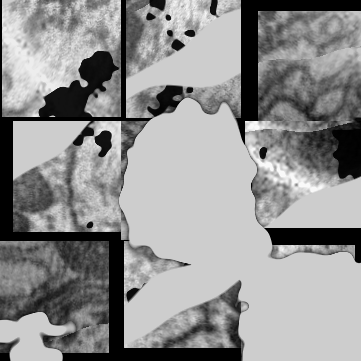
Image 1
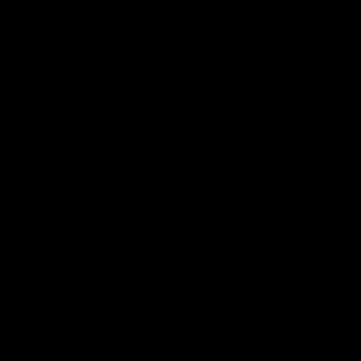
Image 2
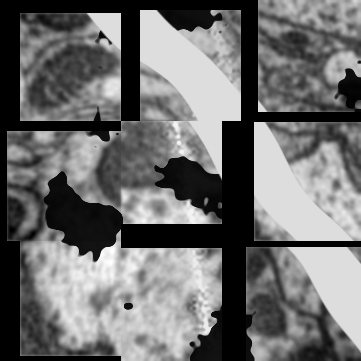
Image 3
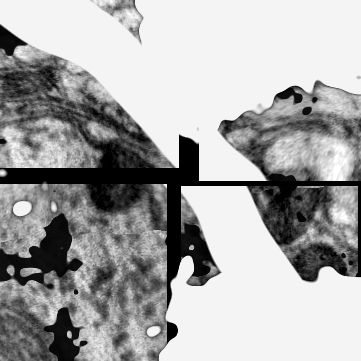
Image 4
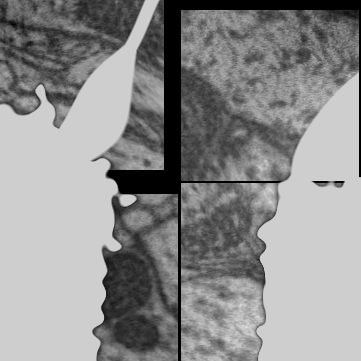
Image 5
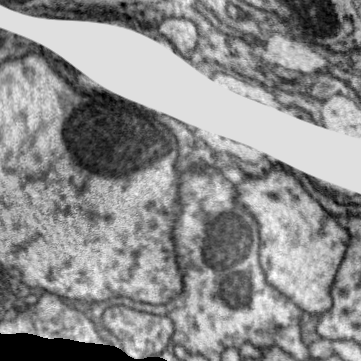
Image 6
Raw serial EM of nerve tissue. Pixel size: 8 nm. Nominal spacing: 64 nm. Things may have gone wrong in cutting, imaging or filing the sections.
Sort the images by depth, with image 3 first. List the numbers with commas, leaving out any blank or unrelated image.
3, 6, 5, 1, 4

